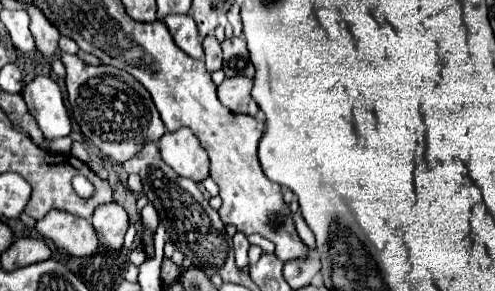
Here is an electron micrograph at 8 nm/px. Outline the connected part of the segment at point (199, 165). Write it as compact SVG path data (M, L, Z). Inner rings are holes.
M189 127L165 133L159 139L159 151L163 161L181 177L193 179L195 183L209 177L209 157L201 147L199 139Z

